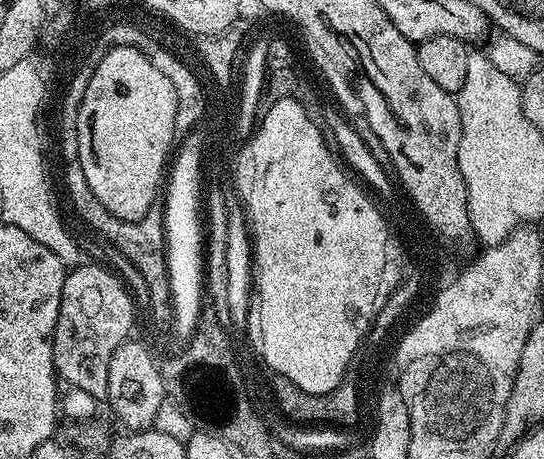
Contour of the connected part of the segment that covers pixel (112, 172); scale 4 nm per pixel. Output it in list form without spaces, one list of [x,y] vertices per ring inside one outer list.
[[[118,45],[104,54],[85,88],[77,114],[76,130],[81,170],[85,170],[87,180],[91,180],[93,196],[97,202],[101,202],[101,206],[105,206],[105,210],[109,210],[109,214],[122,220],[140,220],[156,203],[168,167],[163,159],[163,151],[171,141],[172,114],[173,82],[169,82],[169,78],[157,70],[157,66],[141,49]]]

